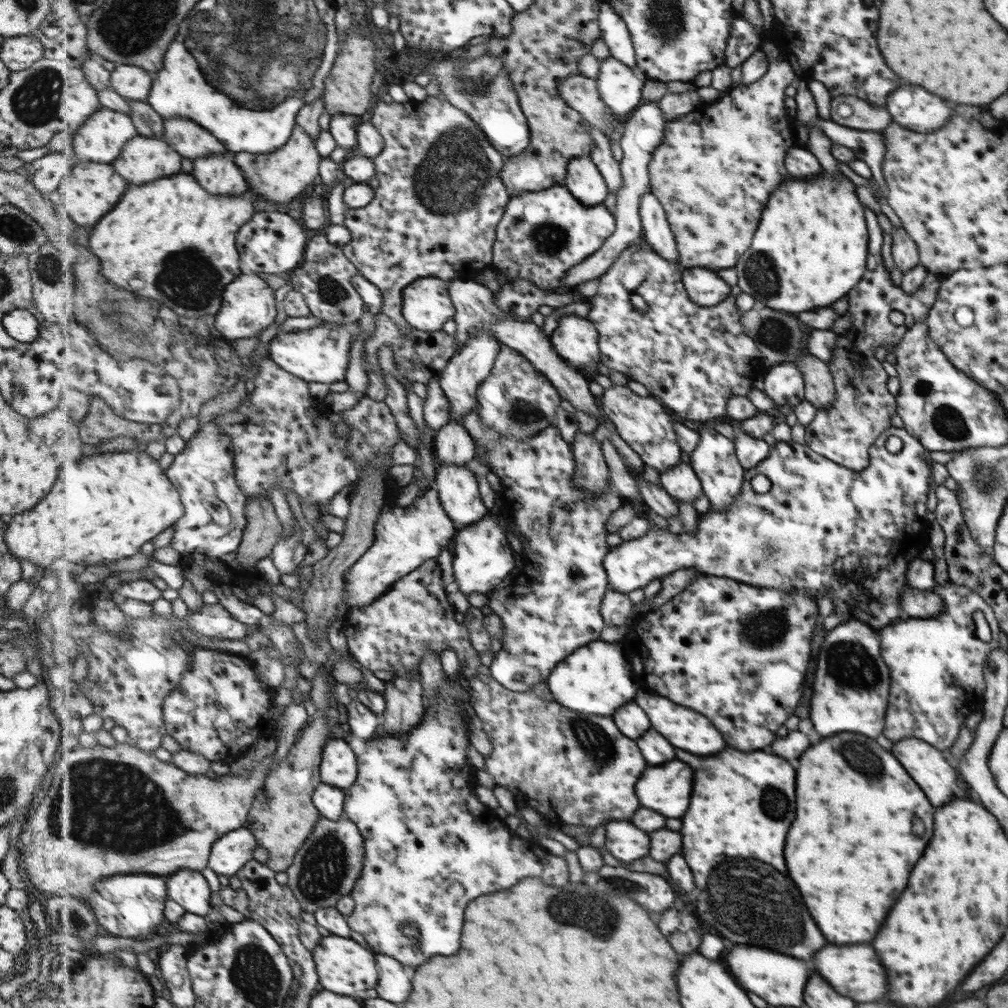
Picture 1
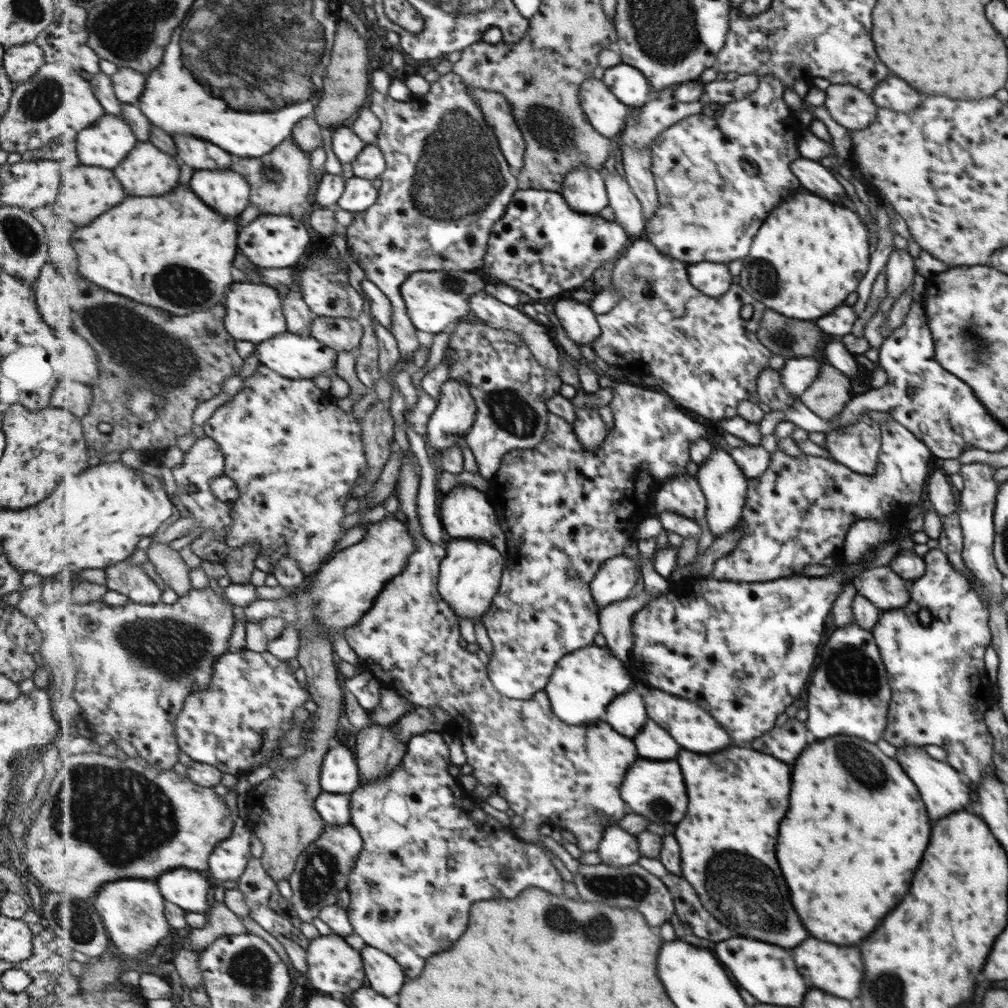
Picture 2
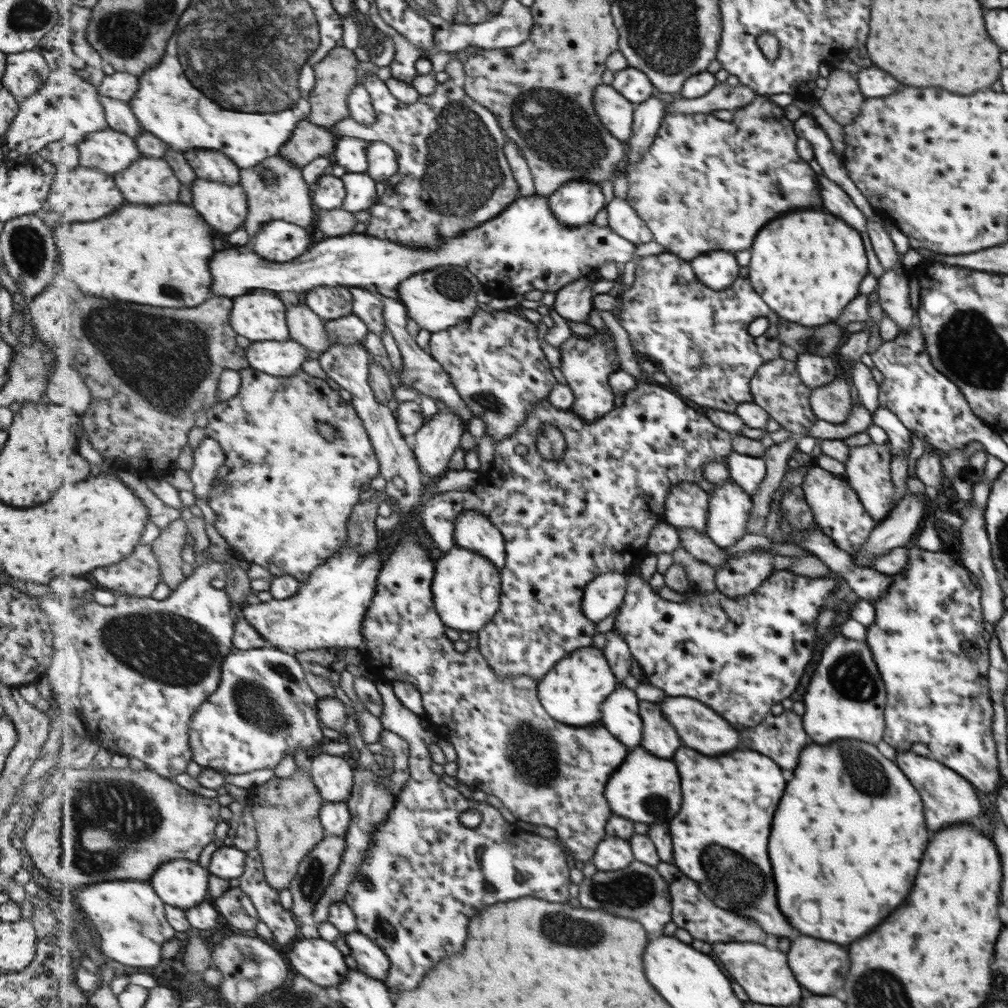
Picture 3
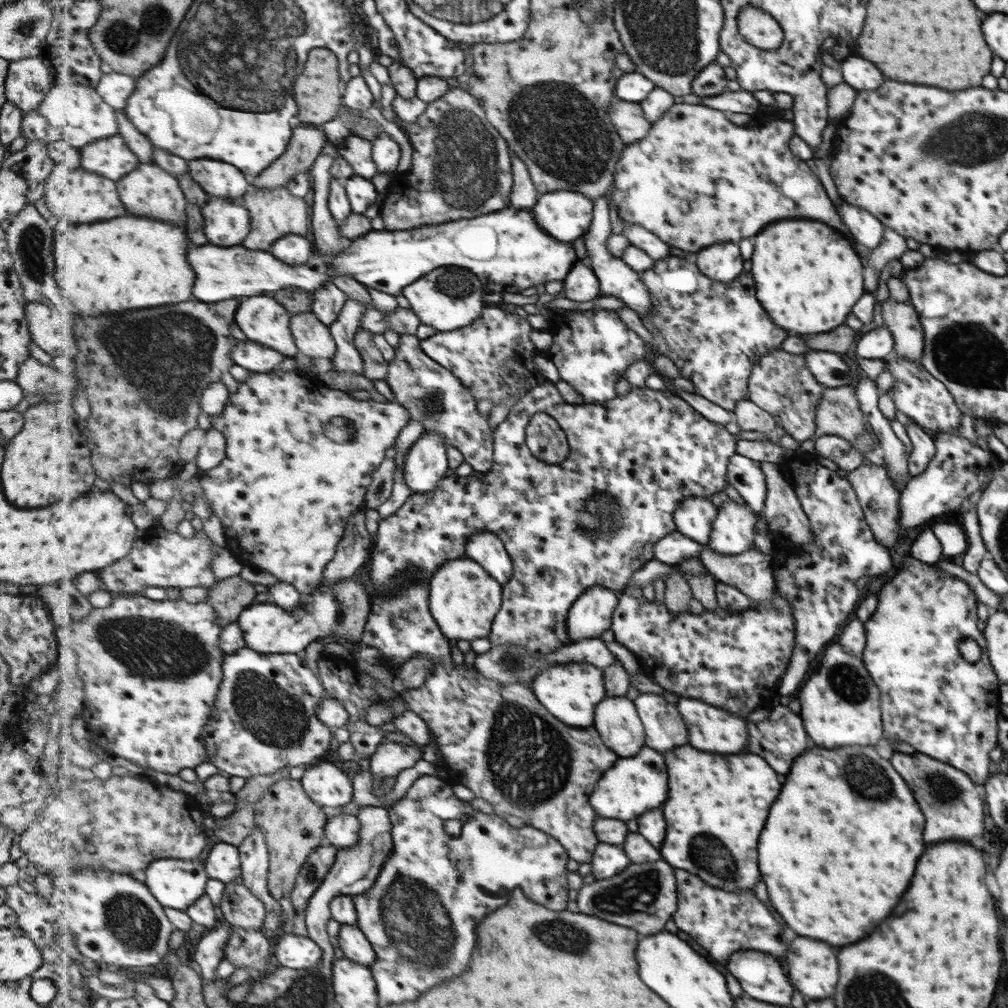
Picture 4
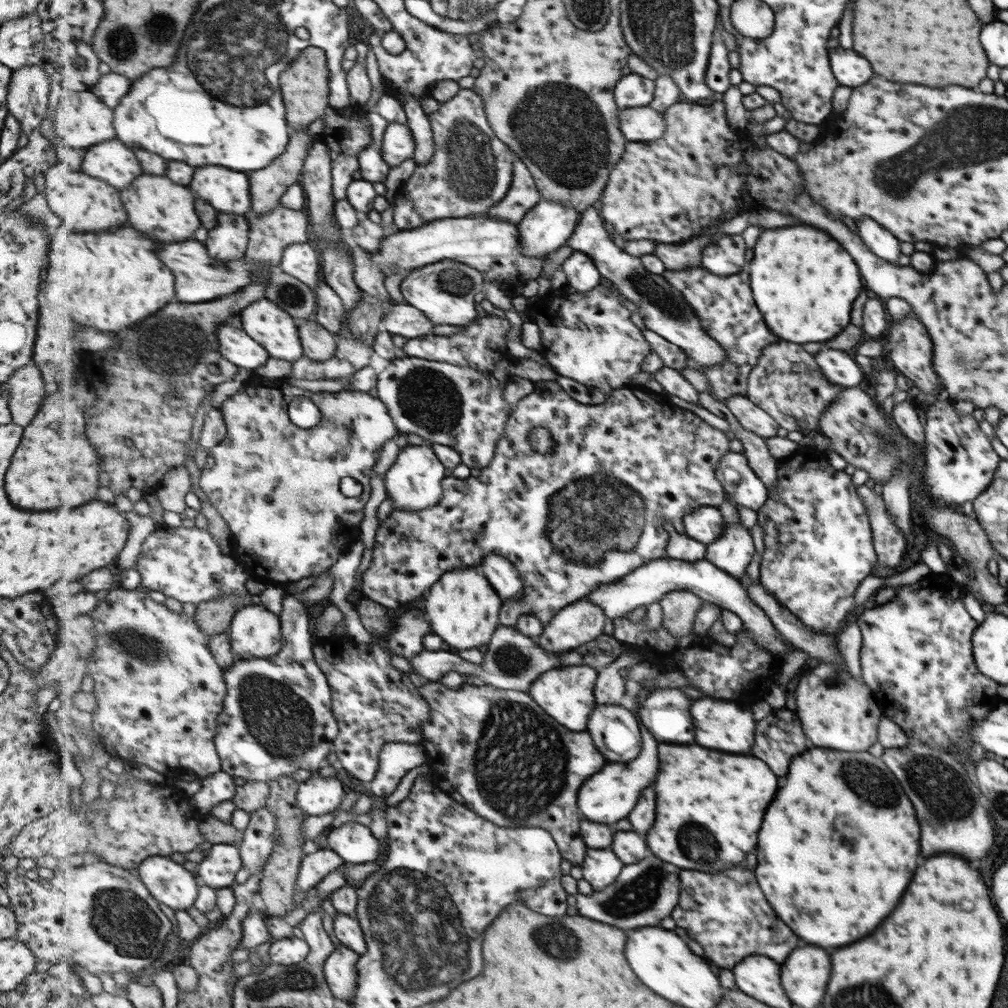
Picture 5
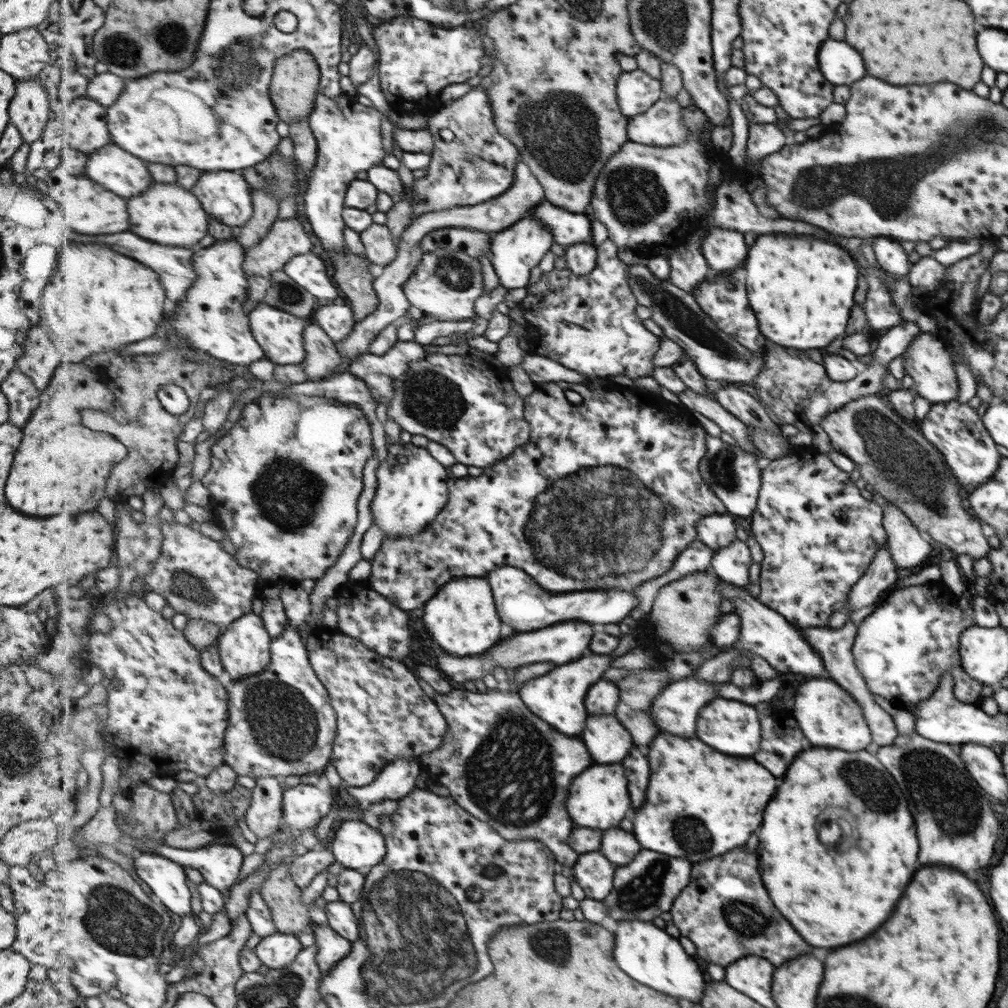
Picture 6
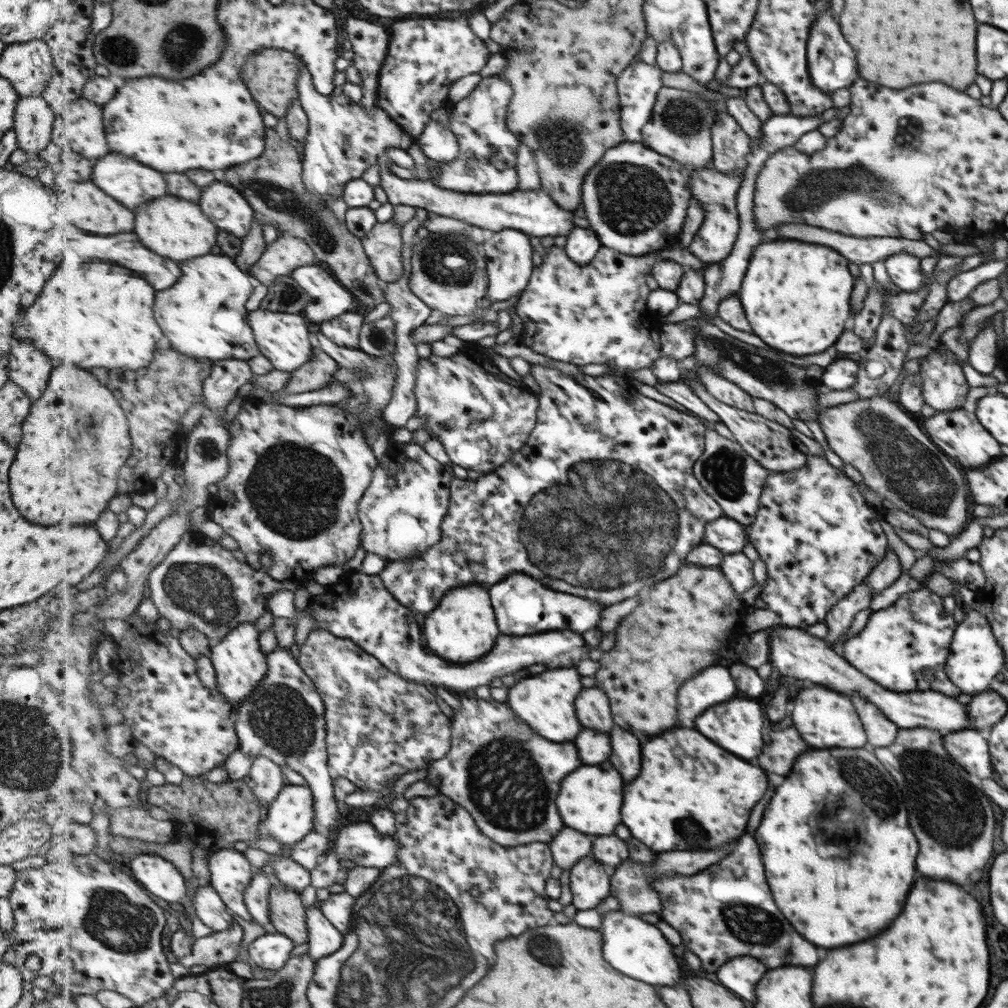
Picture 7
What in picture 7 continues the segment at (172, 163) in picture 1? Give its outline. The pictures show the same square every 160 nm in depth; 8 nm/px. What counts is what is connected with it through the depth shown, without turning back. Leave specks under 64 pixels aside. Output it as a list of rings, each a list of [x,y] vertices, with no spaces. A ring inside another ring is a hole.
[[[165,196],[153,202],[145,202],[135,210],[137,214],[137,234],[147,244],[147,248],[157,254],[177,260],[182,265],[185,260],[191,261],[210,254],[213,246],[218,246],[220,228],[201,210],[199,204],[187,202],[177,196]]]

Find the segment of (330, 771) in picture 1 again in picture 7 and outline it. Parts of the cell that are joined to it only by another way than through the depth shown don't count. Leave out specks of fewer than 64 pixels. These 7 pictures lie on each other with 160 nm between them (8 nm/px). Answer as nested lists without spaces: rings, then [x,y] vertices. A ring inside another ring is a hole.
[[[307,784],[301,786],[285,786],[285,789],[279,794],[279,797],[275,798],[275,802],[272,802],[272,805],[269,806],[267,817],[261,824],[260,836],[254,838],[254,840],[237,842],[237,846],[232,846],[231,848],[238,852],[245,852],[247,849],[250,849],[249,842],[254,842],[266,833],[275,837],[276,844],[281,847],[301,842],[309,832],[314,831],[313,826],[316,824],[315,804],[313,792]]]

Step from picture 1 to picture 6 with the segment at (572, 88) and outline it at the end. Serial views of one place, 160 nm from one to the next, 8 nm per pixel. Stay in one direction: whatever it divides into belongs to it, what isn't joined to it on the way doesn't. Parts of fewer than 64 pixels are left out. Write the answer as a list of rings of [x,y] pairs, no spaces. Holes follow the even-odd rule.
[[[664,93],[647,112],[629,118],[628,137],[633,142],[655,146],[686,142],[688,125],[684,122],[683,110],[675,96]]]

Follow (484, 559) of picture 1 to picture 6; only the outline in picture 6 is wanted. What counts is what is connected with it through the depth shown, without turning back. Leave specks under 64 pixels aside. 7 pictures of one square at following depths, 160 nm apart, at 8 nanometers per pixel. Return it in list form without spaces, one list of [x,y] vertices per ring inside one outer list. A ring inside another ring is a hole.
[[[459,577],[449,581],[423,606],[423,620],[441,650],[456,657],[487,653],[502,640],[502,618],[497,610],[492,583],[484,577]]]

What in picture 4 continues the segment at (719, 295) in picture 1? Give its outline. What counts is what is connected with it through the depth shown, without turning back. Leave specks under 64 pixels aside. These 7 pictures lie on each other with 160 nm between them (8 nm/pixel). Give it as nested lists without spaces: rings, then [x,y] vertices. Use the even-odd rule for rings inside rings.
[[[731,242],[713,244],[693,259],[701,272],[704,272],[709,278],[723,283],[734,281],[733,278],[736,279],[739,272],[743,270],[739,248]]]

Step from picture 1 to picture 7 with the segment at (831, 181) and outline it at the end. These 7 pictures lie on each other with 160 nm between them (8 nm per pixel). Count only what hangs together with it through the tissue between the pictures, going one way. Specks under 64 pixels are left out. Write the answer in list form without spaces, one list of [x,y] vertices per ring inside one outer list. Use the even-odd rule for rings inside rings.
[[[775,240],[757,243],[753,248],[737,297],[741,306],[745,306],[744,314],[749,314],[747,320],[755,336],[759,336],[767,346],[773,346],[785,354],[807,356],[823,352],[843,332],[843,324],[849,316],[851,288],[853,276],[847,270],[847,260],[835,250],[795,240]]]

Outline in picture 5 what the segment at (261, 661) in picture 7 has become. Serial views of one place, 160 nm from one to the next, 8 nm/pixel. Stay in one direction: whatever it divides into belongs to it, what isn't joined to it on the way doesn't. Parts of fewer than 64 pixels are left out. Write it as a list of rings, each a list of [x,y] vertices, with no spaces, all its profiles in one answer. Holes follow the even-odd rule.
[[[263,604],[239,609],[229,631],[233,650],[241,660],[270,660],[284,645],[281,617]]]

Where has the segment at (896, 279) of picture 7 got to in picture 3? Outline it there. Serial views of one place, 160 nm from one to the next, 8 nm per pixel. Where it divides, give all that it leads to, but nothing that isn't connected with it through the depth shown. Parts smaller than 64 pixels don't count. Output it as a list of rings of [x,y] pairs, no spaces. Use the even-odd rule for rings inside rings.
[[[817,171],[816,175],[819,183],[820,198],[825,200],[825,208],[841,218],[843,222],[847,222],[850,227],[853,227],[857,232],[866,232],[865,217],[862,212],[857,210],[857,207],[849,200],[846,192],[843,192],[837,184],[827,177],[824,177]]]

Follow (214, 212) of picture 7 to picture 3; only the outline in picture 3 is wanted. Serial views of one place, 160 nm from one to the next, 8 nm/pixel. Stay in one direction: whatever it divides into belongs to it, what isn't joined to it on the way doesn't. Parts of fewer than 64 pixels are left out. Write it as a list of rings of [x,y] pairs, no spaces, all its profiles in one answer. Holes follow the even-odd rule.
[[[187,150],[184,152],[188,163],[191,164],[197,176],[213,182],[225,182],[225,184],[239,184],[240,169],[231,158],[217,150]]]

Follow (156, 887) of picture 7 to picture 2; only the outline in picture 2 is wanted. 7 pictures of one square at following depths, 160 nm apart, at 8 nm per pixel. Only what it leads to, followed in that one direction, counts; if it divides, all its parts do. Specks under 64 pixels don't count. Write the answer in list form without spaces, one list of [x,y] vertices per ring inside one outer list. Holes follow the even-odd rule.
[[[177,868],[163,873],[157,880],[161,892],[169,902],[189,912],[205,912],[209,906],[212,878],[197,870]]]

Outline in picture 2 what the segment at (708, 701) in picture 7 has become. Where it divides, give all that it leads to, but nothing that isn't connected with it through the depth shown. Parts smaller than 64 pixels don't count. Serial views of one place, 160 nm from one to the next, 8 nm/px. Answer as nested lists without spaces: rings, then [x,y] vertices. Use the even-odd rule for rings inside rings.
[[[653,720],[647,722],[647,726],[635,738],[635,742],[637,748],[641,750],[641,756],[643,758],[649,756],[651,760],[671,760],[677,758],[681,752],[681,746],[675,742],[675,738]]]

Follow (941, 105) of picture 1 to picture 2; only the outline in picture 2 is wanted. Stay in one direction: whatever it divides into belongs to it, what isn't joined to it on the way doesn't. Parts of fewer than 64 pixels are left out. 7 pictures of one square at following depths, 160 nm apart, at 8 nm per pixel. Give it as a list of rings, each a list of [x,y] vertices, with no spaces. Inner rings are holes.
[[[895,76],[877,84],[870,97],[878,108],[888,108],[905,114],[919,106],[922,101],[921,96],[909,84]]]

